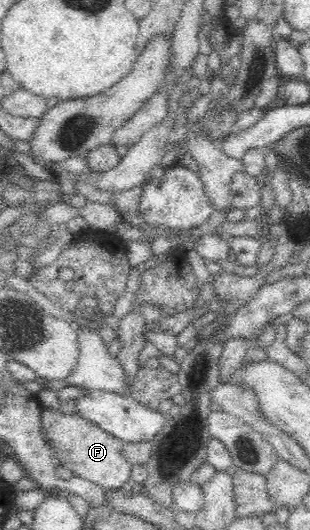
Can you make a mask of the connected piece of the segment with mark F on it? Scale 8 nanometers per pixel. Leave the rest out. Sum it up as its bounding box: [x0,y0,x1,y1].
[40,407,133,492]

